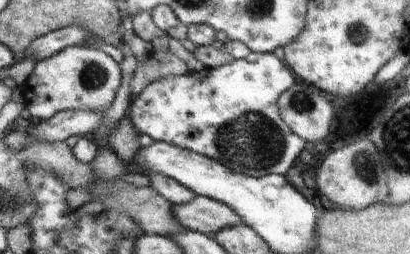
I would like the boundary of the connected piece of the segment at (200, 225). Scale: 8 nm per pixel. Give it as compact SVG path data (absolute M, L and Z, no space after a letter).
M195 195L187 203L172 205L171 213L183 229L193 230L203 235L216 234L219 229L225 229L231 225L233 227L244 225L243 219L233 211L232 207L201 195Z

